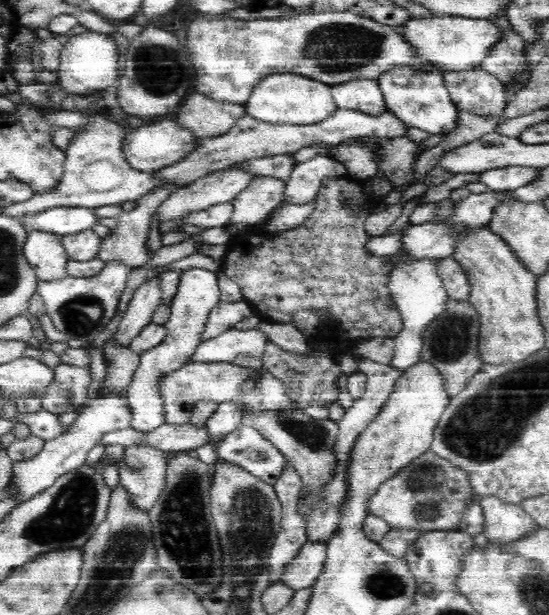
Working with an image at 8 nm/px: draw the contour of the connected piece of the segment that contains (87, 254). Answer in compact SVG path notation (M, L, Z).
M89 229L75 234L60 235L60 243L70 259L87 262L99 258L103 237Z

